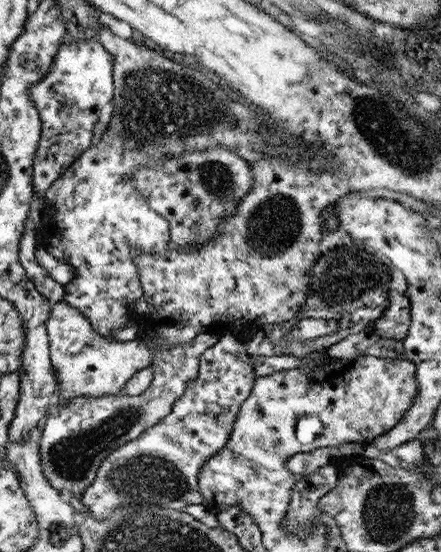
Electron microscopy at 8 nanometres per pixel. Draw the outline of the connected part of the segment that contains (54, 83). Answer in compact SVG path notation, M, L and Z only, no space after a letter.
M94 37L63 44L58 50L53 68L47 77L30 88L30 97L41 112L42 138L34 161L34 194L45 198L45 191L74 163L90 146L93 128L97 125L101 109L113 98L113 55Z

